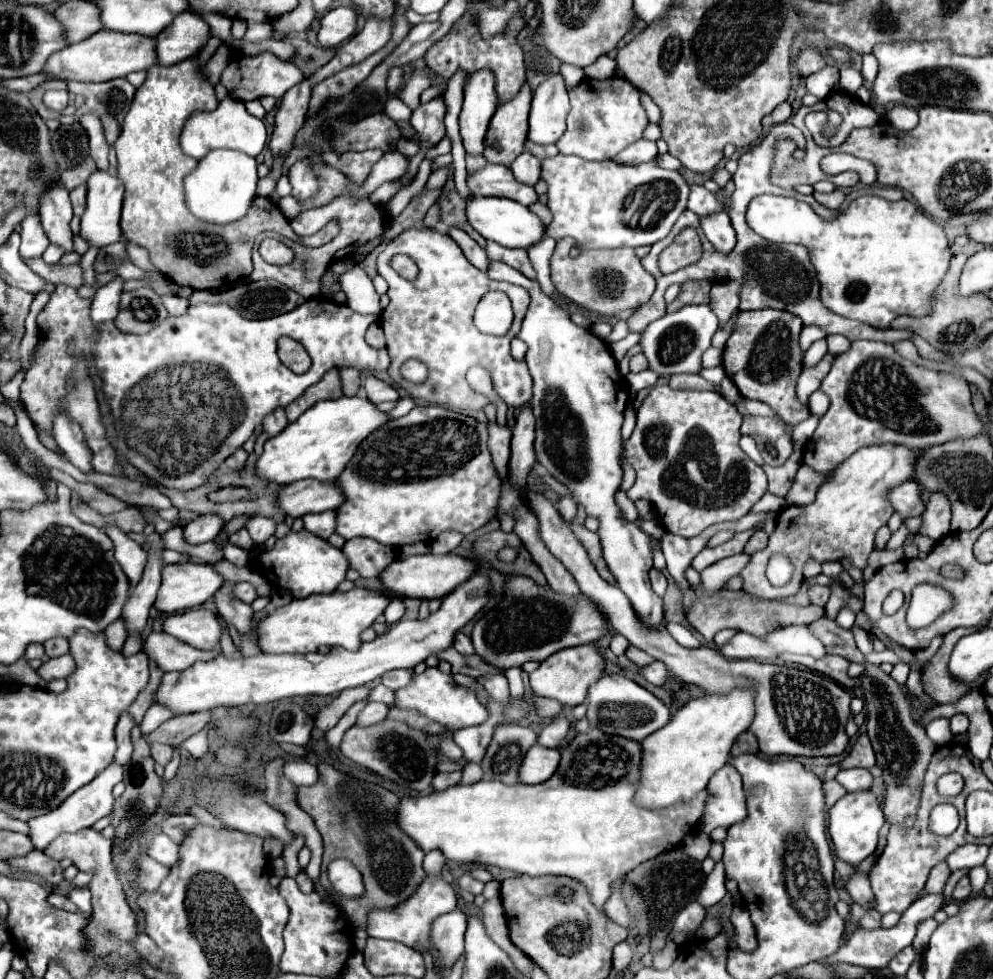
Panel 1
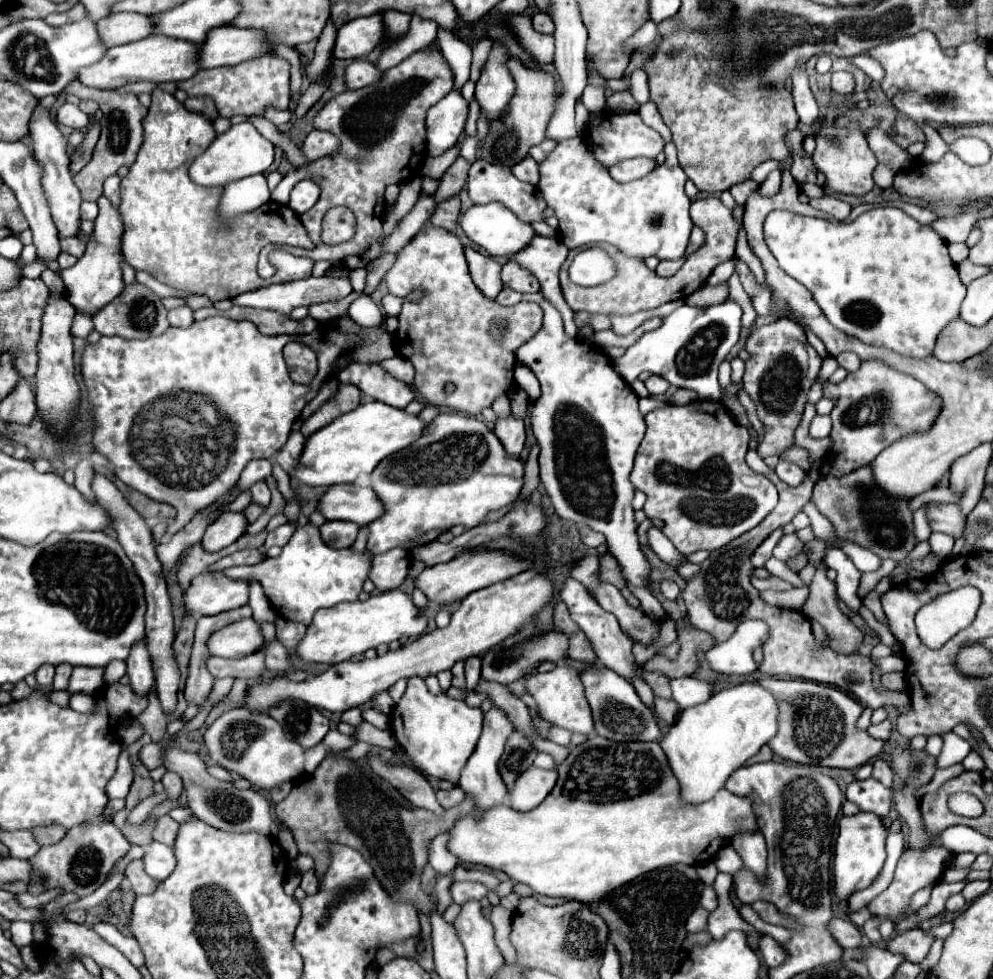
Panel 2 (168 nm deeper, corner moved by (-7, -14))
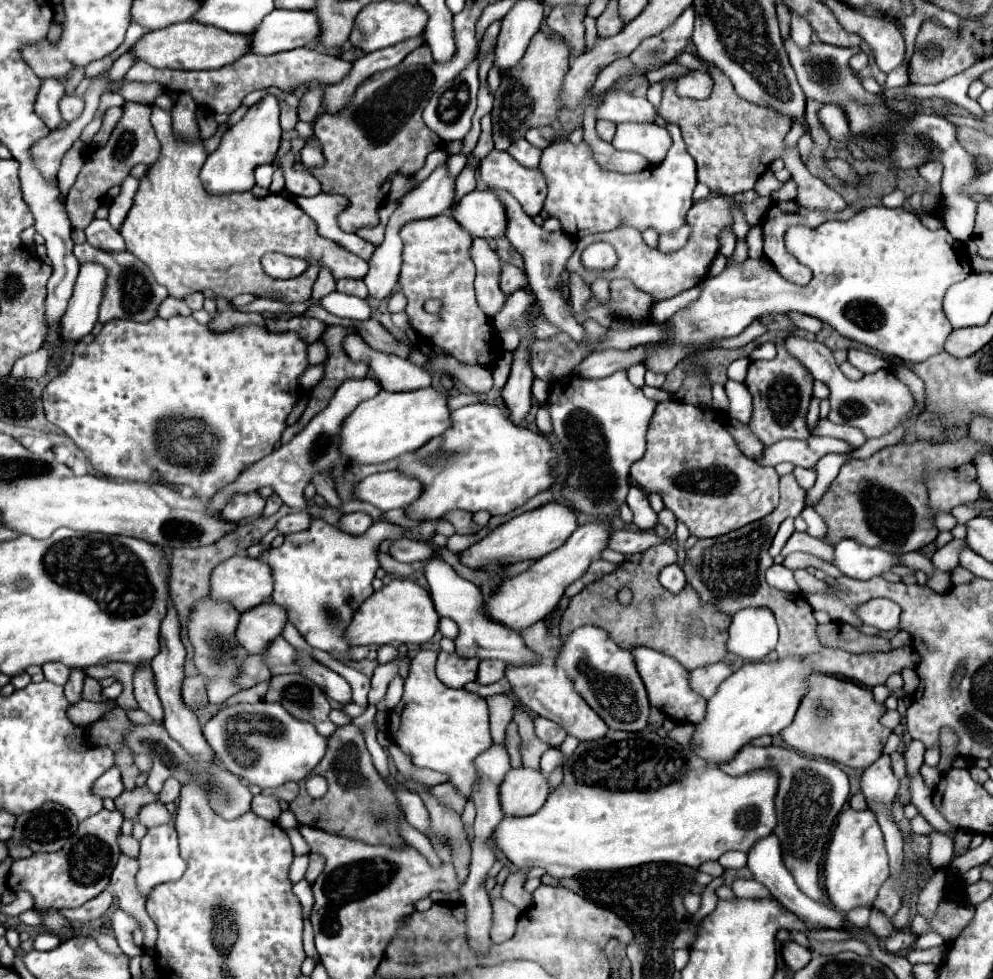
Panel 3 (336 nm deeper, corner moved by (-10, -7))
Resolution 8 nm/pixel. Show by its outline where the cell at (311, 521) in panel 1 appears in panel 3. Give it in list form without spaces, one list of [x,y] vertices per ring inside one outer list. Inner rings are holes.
[[[352,512],[352,514],[344,514],[338,520],[338,530],[346,532],[346,534],[362,534],[372,526],[372,518],[364,512]]]

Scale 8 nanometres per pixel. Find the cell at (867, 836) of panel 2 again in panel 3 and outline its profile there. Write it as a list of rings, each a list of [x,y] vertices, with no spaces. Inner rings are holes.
[[[846,808],[840,814],[832,842],[828,846],[824,874],[826,874],[828,898],[838,910],[850,912],[856,906],[872,908],[872,900],[876,898],[880,884],[884,884],[884,880],[890,876],[884,838],[880,826],[876,824],[876,816],[872,816],[872,810],[858,812]]]

